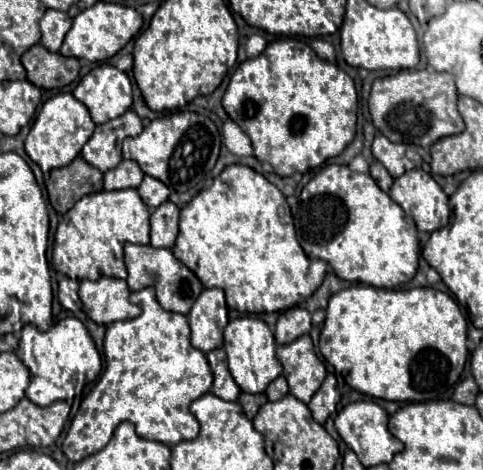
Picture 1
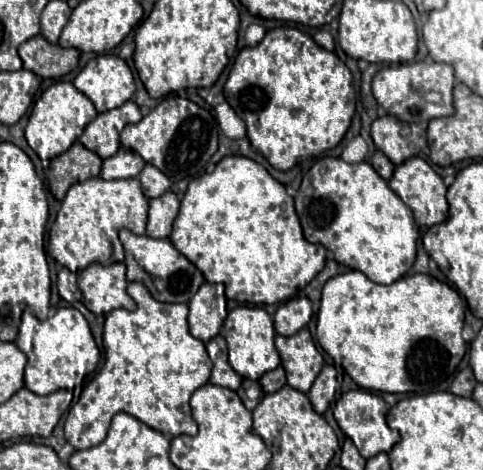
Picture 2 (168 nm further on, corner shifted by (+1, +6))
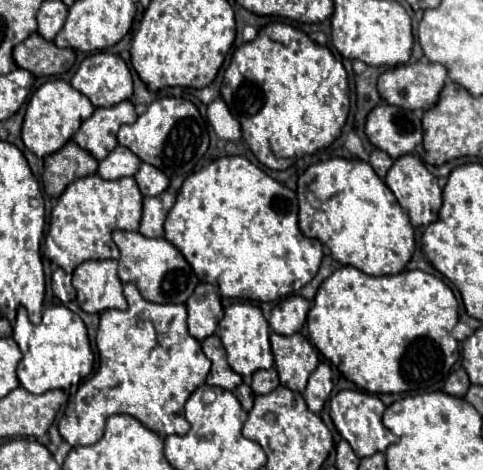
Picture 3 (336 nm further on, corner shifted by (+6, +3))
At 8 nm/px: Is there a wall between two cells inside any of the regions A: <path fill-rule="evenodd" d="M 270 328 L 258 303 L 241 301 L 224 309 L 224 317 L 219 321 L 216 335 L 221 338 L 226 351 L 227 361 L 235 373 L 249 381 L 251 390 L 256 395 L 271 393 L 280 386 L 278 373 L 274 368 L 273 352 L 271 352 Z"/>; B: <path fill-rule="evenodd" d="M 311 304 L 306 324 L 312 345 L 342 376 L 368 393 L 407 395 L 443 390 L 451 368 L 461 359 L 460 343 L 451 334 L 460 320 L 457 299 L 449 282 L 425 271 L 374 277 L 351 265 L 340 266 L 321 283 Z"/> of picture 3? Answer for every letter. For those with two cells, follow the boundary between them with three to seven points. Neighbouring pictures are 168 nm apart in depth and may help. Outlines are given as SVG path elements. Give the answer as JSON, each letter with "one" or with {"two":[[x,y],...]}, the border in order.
{"A":{"two":[[273,368],[259,368],[249,380]]},"B":"one"}

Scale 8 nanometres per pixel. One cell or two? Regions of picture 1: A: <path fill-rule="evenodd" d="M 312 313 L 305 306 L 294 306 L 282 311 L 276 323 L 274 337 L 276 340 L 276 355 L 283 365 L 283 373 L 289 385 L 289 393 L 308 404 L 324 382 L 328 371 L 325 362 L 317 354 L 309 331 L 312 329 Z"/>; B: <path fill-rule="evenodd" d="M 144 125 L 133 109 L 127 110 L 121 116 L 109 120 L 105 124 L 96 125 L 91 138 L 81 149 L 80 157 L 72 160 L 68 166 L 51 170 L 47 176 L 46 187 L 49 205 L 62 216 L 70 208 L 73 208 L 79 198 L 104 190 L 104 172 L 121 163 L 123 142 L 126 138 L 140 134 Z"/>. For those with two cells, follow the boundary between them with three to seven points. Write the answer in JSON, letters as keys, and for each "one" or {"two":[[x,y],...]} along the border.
{"A":{"two":[[308,335],[305,333],[289,343],[276,345]]},"B":{"two":[[80,157],[82,156],[103,172]]}}

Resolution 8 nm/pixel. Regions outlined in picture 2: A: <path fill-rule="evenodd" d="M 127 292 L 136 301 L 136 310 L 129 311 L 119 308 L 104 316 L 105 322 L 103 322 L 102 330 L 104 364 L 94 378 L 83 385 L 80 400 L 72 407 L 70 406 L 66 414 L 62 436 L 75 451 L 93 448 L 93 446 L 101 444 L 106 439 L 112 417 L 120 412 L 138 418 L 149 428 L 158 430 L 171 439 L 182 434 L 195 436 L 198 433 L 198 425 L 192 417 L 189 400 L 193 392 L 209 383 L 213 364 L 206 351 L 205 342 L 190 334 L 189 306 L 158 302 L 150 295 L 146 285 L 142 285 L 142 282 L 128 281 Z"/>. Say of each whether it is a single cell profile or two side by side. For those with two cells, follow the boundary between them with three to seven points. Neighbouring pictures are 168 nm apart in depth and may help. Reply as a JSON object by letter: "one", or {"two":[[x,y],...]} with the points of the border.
{"A":"one"}

